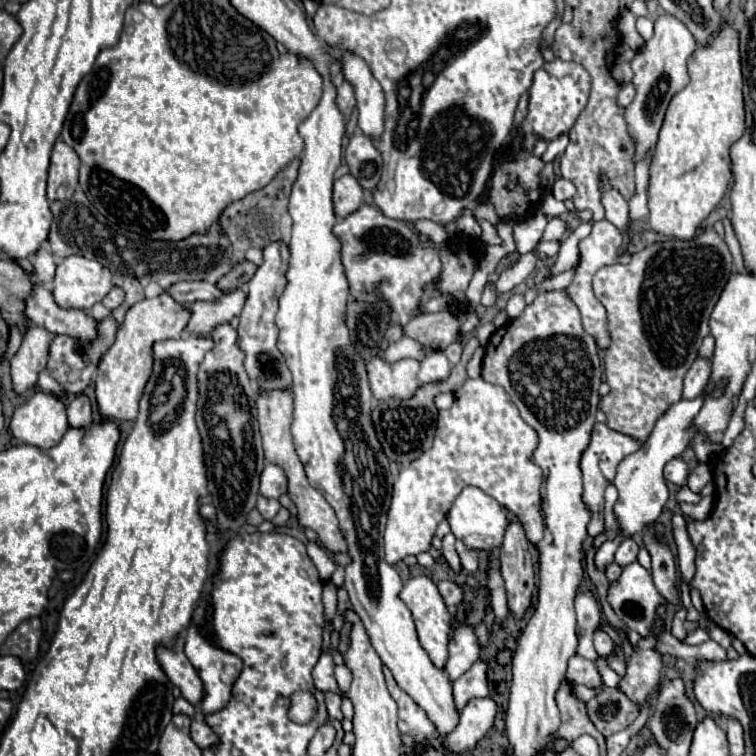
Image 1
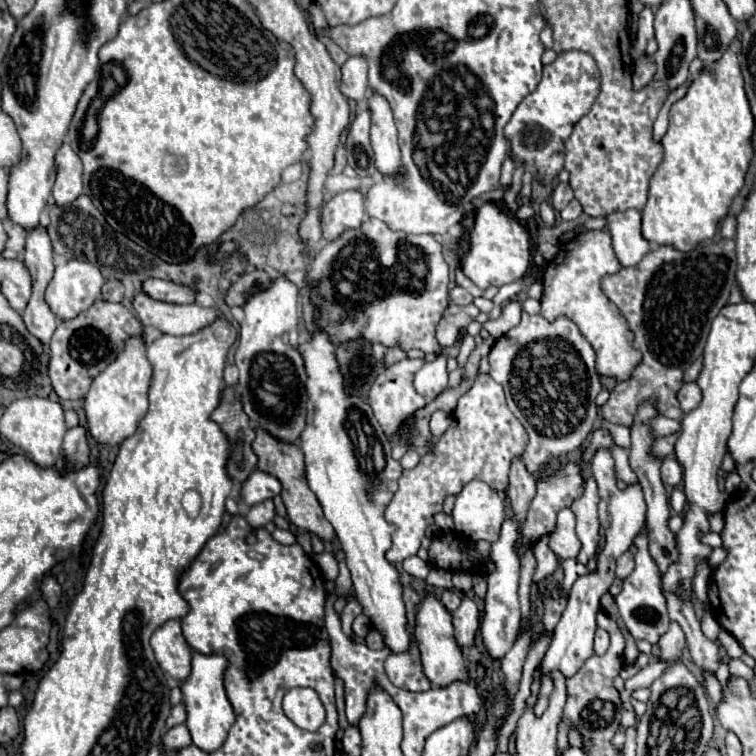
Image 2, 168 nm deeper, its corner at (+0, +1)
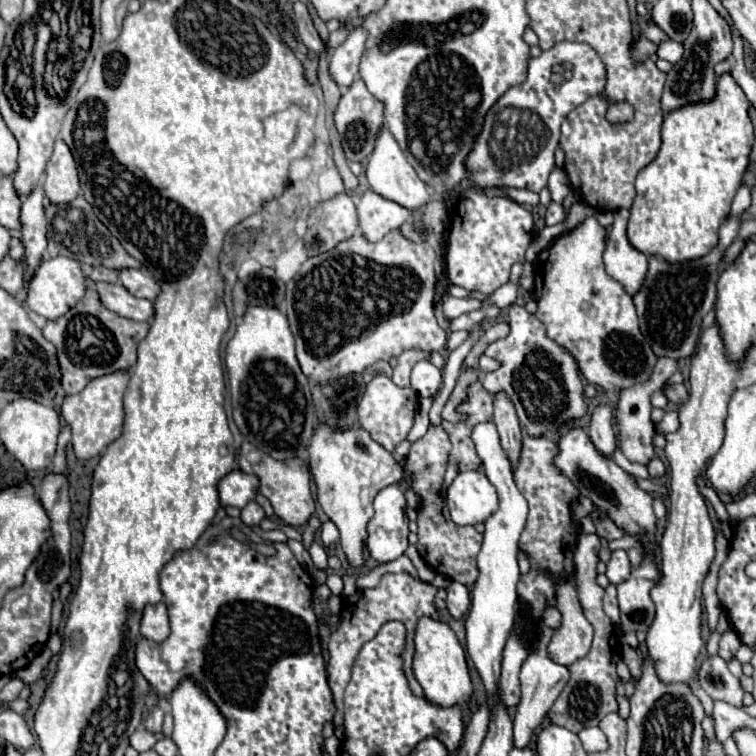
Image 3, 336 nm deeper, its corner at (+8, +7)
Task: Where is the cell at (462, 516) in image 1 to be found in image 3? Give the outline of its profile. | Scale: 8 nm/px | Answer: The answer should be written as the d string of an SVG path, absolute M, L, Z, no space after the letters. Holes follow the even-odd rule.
M460 472L448 488L448 508L458 526L476 526L486 522L498 508L496 488L484 472Z

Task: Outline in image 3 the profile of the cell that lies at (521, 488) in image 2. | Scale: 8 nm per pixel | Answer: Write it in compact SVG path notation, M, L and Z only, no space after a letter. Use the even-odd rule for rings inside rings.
M504 392L496 394L494 400L494 424L500 434L500 444L512 464L512 470L516 468L520 460L520 448L522 448L522 430L516 418L516 410L512 408L512 402Z

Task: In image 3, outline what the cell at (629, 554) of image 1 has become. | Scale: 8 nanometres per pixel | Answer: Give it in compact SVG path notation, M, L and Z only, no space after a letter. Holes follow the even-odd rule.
M614 550L608 560L608 570L606 570L608 580L612 584L620 584L630 576L630 570L632 570L632 566L630 566L628 554L624 550Z

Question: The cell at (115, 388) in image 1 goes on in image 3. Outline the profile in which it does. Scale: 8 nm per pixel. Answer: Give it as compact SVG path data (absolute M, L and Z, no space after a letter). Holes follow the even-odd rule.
M116 370L112 374L98 376L86 384L78 394L66 396L62 404L62 416L72 428L72 446L80 460L94 458L106 450L106 446L122 436L124 430L124 404L122 396L128 386L128 370Z

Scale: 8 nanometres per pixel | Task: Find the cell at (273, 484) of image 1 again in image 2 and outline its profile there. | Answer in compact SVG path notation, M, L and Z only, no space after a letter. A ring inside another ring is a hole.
M254 470L242 482L238 500L244 502L250 508L250 506L256 506L256 504L260 504L268 498L274 498L276 494L280 494L280 490L282 490L282 486L274 476L270 476L266 472L260 472L260 470Z

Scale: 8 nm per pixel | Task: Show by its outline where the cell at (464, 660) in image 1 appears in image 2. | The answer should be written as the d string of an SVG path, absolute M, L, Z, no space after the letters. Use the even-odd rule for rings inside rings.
M462 596L462 604L460 604L460 608L452 614L452 618L454 618L454 630L456 630L456 640L458 640L458 644L460 644L462 648L472 646L474 634L476 634L476 630L478 630L478 626L480 626L478 606L476 606L470 598Z

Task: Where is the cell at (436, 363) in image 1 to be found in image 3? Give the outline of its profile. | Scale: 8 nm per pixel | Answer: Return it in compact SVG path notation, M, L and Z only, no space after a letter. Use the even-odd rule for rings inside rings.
M422 360L412 370L412 388L418 392L418 396L434 396L442 386L442 372L430 364L428 360Z

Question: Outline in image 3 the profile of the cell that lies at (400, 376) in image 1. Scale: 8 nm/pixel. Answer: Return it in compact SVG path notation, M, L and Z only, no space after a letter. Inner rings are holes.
M376 374L368 386L366 392L358 404L358 422L364 430L370 432L370 436L382 444L388 452L392 452L408 434L408 430L414 424L414 412L418 406L418 396L412 392L412 388L400 388L396 386L388 376Z

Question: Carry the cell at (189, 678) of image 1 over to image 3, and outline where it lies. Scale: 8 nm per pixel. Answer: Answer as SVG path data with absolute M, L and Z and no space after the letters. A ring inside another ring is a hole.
M154 604L144 608L142 624L140 624L140 636L152 640L152 642L164 642L170 634L170 622L168 622L168 612L166 604Z

